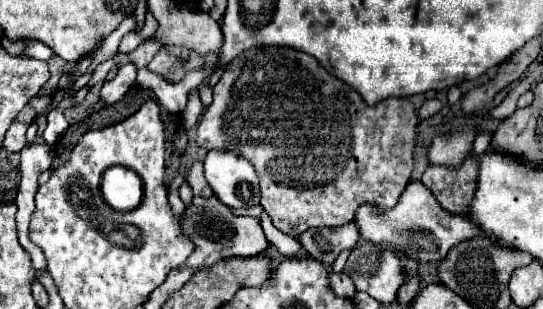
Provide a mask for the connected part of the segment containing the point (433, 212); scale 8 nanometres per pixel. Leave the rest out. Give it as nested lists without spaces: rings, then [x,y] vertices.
[[[420,181],[408,183],[406,191],[400,195],[398,203],[392,209],[380,211],[376,205],[360,205],[356,209],[354,223],[358,225],[364,239],[396,245],[398,251],[406,253],[416,261],[440,261],[450,247],[458,245],[464,239],[482,235],[482,231],[476,229],[476,225],[472,225],[468,219],[462,219],[462,215],[452,215],[444,211],[438,199]]]

